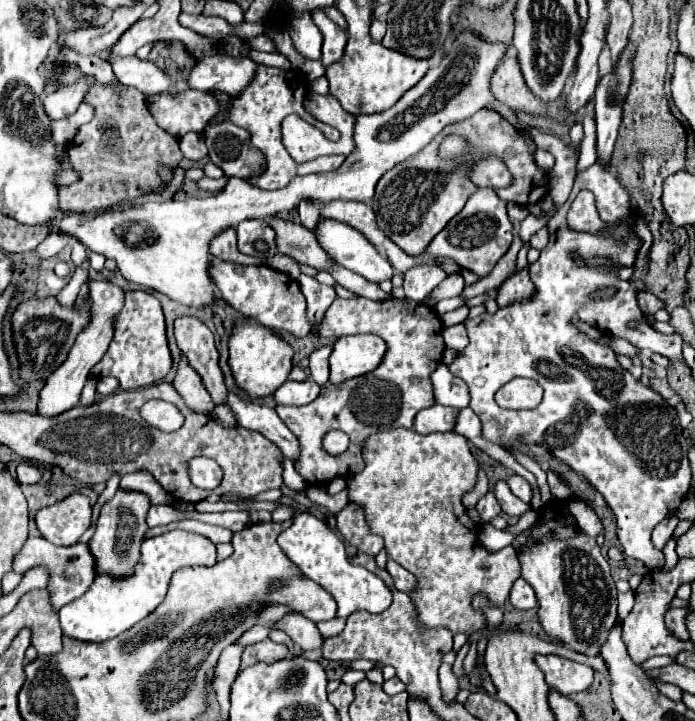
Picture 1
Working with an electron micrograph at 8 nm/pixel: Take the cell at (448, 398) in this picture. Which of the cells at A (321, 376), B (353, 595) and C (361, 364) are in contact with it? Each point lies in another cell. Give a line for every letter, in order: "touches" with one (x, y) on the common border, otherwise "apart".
A: apart
B: apart
C: apart

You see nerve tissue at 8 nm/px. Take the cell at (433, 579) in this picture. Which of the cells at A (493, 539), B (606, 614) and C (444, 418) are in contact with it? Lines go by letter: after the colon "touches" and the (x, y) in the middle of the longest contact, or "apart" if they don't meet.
A: touches (485, 546)
B: touches (517, 557)
C: touches (431, 432)

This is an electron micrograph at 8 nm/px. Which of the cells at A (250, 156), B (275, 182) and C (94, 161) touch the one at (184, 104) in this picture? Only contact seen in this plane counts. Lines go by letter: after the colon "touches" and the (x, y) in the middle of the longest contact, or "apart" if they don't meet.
A: touches (206, 123)
B: touches (217, 110)
C: touches (156, 121)

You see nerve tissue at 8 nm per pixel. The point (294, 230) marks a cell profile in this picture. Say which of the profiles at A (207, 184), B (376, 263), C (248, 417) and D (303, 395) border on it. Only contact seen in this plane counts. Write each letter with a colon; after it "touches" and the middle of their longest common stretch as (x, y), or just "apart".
A: apart
B: touches (320, 246)
C: apart
D: apart

